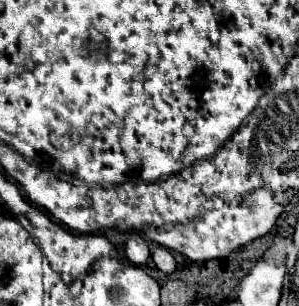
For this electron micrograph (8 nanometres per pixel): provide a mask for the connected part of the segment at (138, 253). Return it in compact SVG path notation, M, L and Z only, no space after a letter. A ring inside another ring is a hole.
M130 234L128 242L126 242L126 256L132 264L138 264L138 266L144 266L148 256L150 256L150 250L148 250L148 244L142 240L140 234Z

